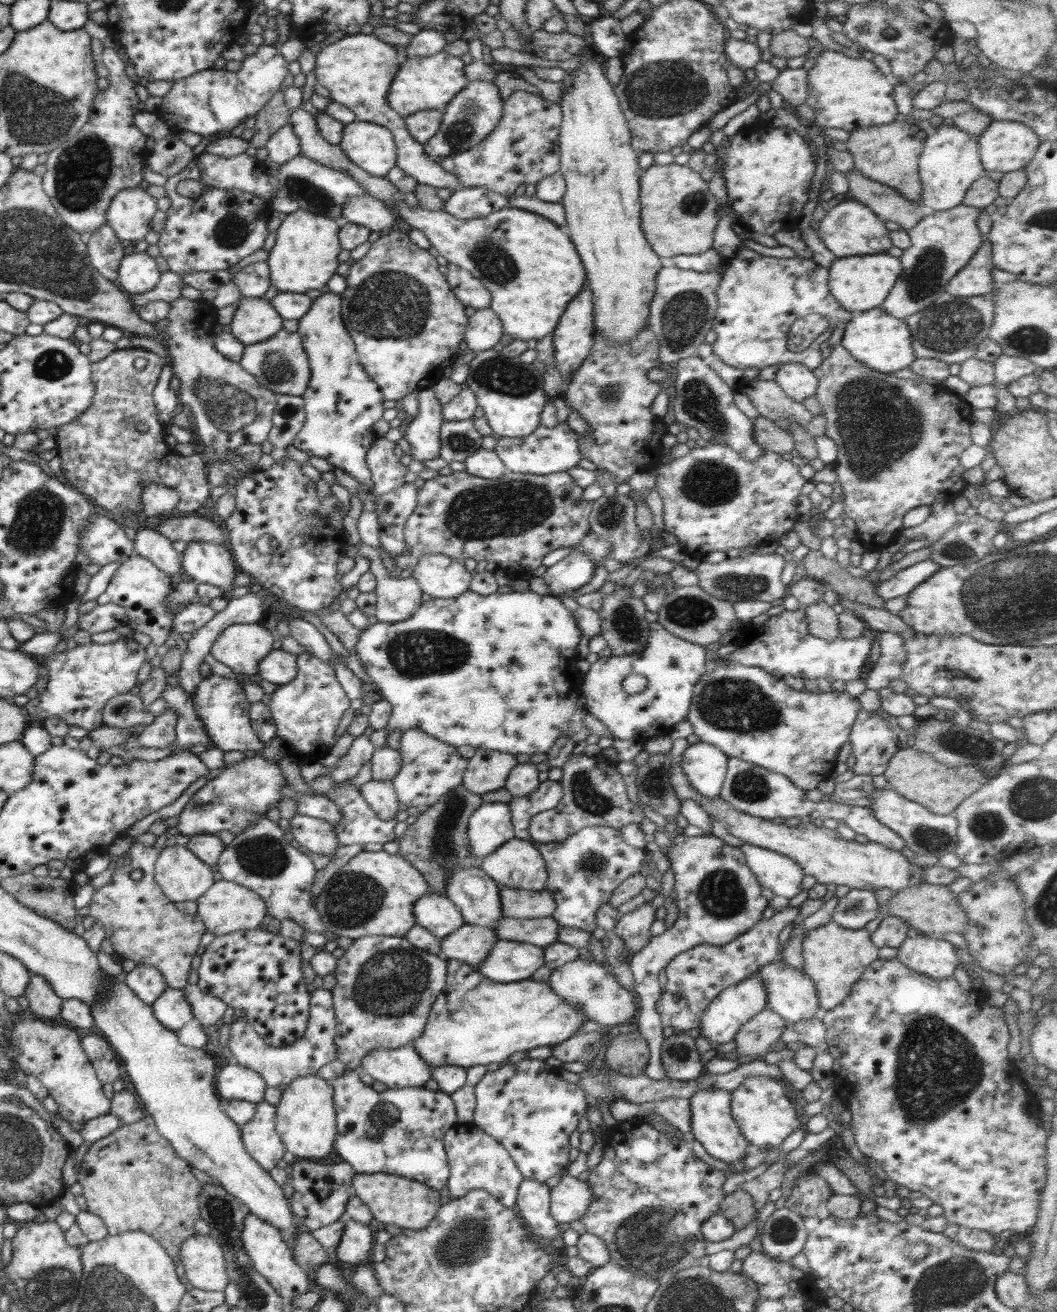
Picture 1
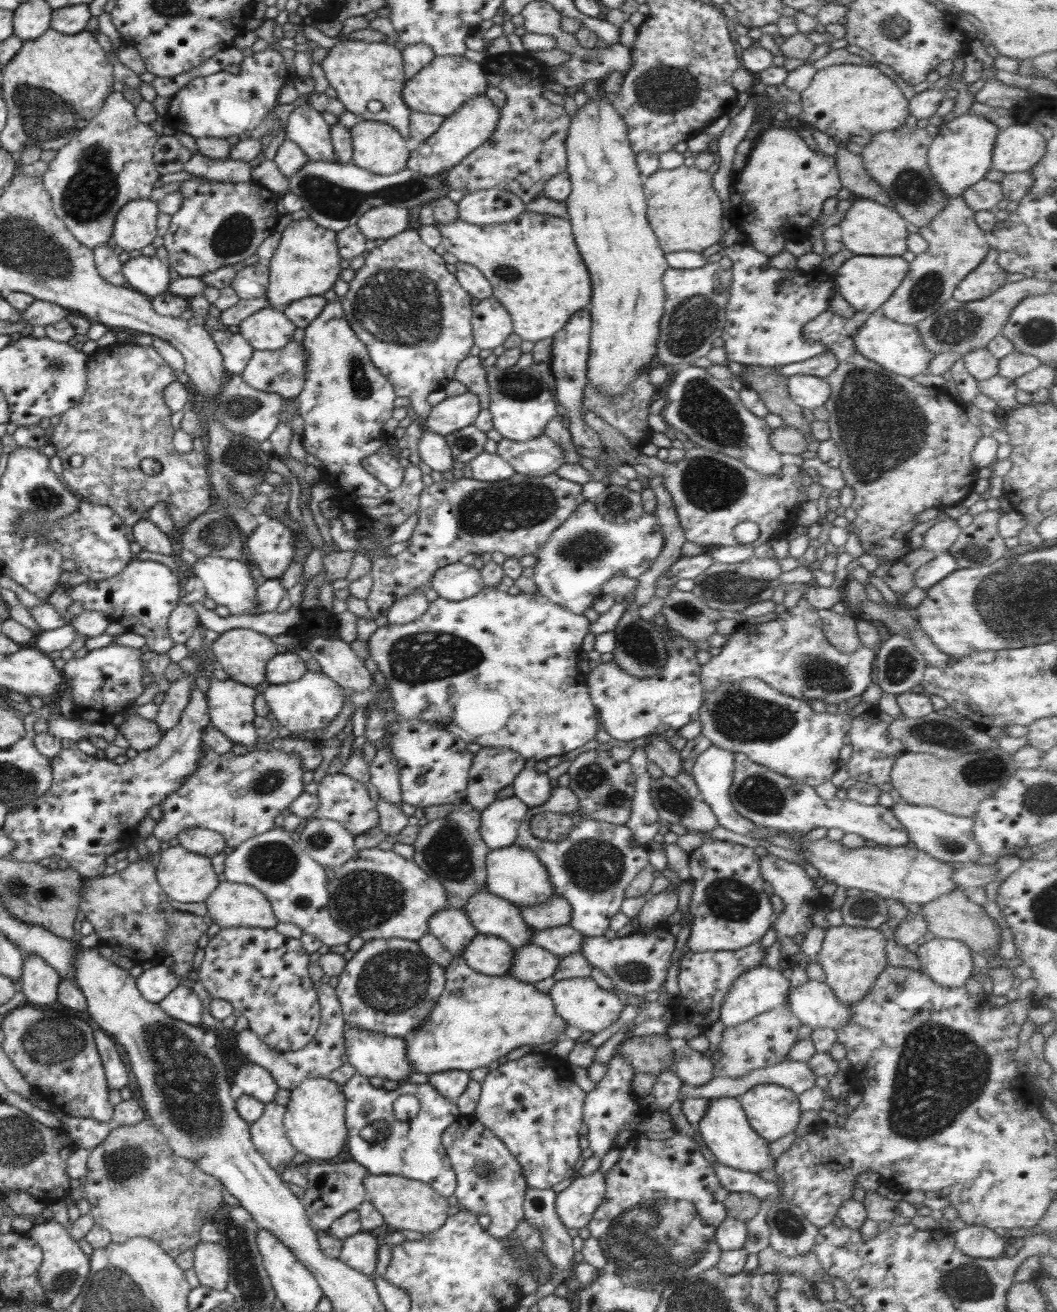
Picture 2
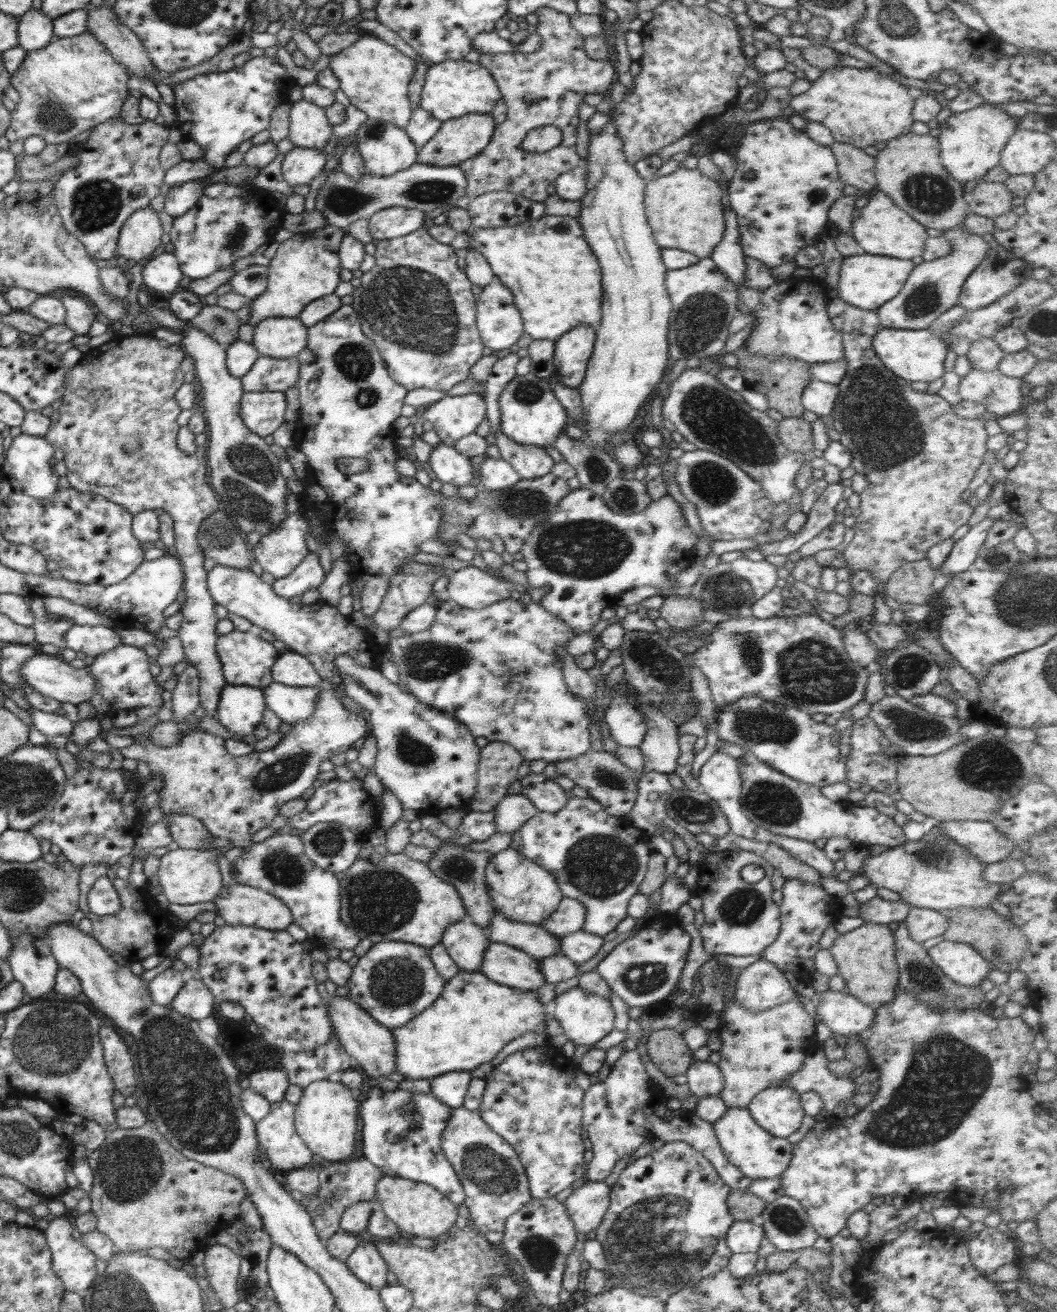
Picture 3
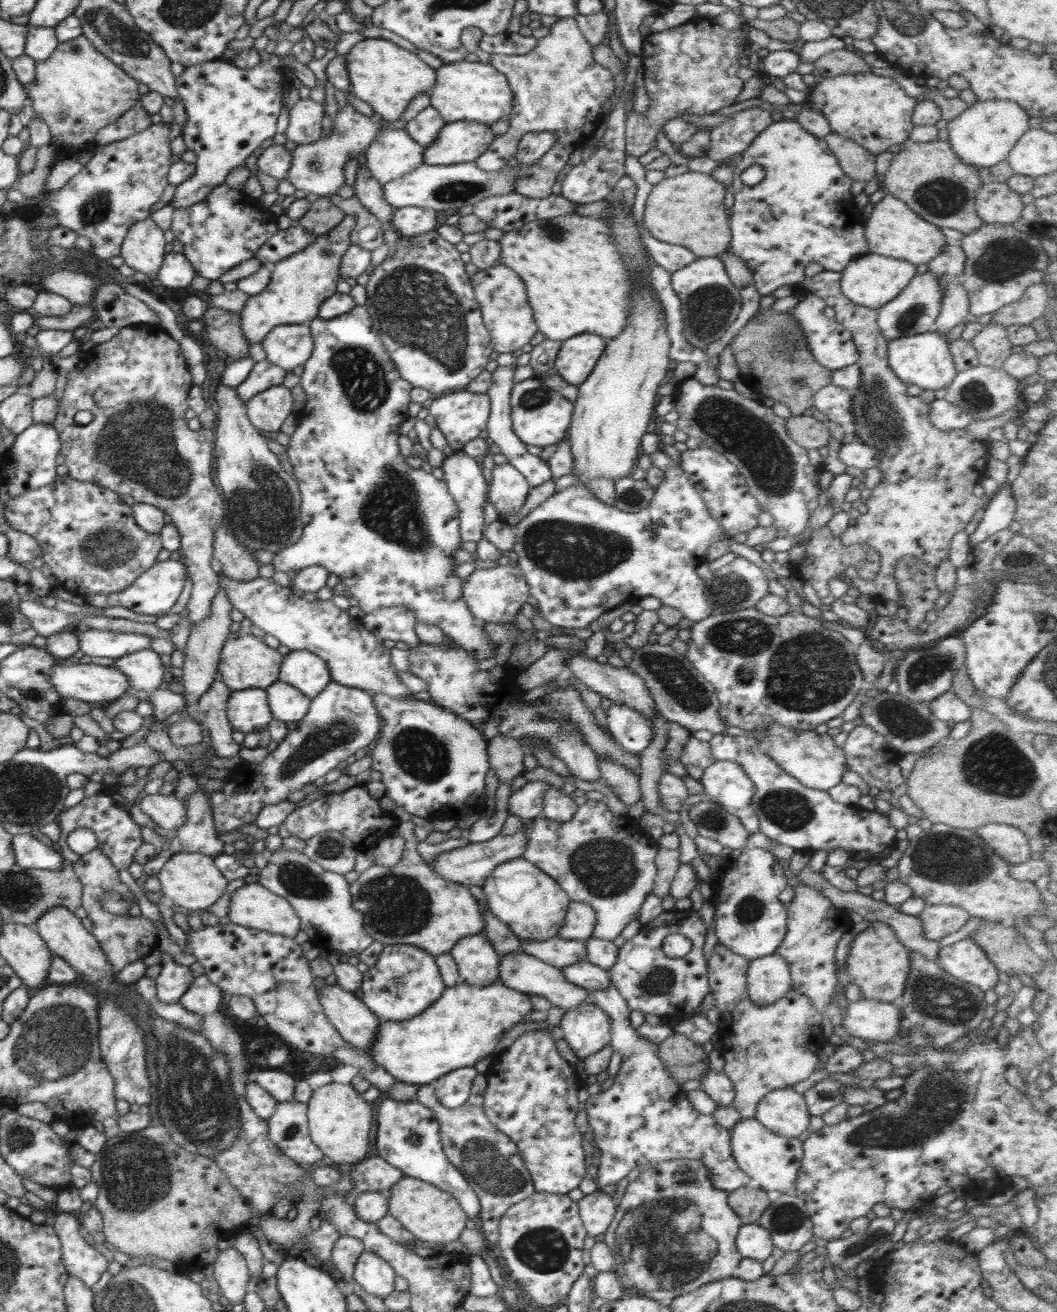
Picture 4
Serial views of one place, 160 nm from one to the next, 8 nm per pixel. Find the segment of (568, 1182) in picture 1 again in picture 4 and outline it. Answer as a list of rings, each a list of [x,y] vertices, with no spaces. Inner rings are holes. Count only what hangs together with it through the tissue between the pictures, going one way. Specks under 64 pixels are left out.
[[[596,1190],[585,1194],[577,1203],[587,1236],[605,1234],[616,1223],[617,1205],[605,1192]]]

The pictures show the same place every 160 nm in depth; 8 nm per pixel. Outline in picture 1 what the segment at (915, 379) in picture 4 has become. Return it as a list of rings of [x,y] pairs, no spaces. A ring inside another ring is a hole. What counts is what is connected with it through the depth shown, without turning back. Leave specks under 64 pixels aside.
[[[881,307],[853,314],[847,321],[841,345],[862,364],[883,373],[909,368],[917,359],[912,348],[911,332],[905,320],[888,314]]]

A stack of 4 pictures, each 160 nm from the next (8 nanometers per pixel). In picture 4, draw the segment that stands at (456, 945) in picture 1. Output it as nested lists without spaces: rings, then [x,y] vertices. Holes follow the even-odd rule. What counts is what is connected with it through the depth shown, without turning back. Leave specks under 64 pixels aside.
[[[522,951],[499,956],[499,978],[508,988],[526,993],[529,996],[533,994],[543,996],[552,1005],[563,1008],[565,1011],[574,1008],[576,1005],[590,1003],[587,989],[568,982],[561,969],[546,964],[546,962]]]

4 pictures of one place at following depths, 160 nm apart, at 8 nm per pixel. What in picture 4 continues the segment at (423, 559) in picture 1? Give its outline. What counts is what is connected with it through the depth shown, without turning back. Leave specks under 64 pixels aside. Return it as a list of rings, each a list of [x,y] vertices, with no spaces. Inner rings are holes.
[[[510,562],[490,569],[476,569],[465,579],[462,599],[470,613],[488,624],[516,624],[516,616],[524,603],[531,601],[530,587],[519,566]]]

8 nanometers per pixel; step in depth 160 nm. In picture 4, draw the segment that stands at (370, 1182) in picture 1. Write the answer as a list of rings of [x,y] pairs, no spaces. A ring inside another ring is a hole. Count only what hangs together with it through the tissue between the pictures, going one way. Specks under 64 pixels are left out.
[[[402,1176],[389,1190],[388,1214],[394,1216],[406,1231],[410,1231],[420,1242],[447,1244],[458,1240],[466,1229],[469,1217],[464,1213],[458,1201],[441,1188],[412,1177]]]

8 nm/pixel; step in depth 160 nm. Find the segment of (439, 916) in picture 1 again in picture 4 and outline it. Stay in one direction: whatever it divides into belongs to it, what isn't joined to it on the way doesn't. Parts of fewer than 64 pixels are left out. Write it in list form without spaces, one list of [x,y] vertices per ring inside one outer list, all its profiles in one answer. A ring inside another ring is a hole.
[[[483,933],[463,936],[449,952],[464,982],[483,987],[499,978],[499,954]]]

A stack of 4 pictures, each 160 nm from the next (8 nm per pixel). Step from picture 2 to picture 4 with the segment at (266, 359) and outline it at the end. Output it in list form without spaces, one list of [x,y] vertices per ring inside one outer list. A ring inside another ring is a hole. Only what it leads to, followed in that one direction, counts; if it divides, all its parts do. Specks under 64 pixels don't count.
[[[268,360],[254,363],[250,374],[242,381],[242,384],[235,388],[240,402],[246,404],[259,392],[268,390],[272,386],[282,385],[286,373],[286,369],[280,368]]]

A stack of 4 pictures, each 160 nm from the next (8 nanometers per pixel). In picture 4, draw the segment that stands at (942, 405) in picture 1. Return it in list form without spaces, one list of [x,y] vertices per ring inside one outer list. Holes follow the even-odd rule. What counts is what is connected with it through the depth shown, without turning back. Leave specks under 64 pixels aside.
[[[823,270],[813,277],[804,277],[798,288],[814,293],[821,298],[826,306],[835,310],[835,321],[847,328],[852,335],[854,346],[859,352],[858,364],[861,372],[860,386],[852,392],[852,409],[854,422],[849,429],[856,434],[856,443],[867,444],[879,450],[881,461],[880,472],[883,474],[881,482],[871,490],[871,495],[866,504],[868,511],[861,514],[854,525],[850,525],[840,536],[844,546],[852,544],[868,544],[878,552],[881,562],[879,571],[871,581],[864,580],[858,575],[857,570],[852,570],[852,565],[846,567],[845,580],[856,587],[862,594],[867,595],[876,602],[898,601],[900,593],[895,579],[896,563],[905,556],[912,555],[924,560],[936,568],[942,561],[949,560],[950,542],[956,532],[966,528],[972,520],[976,510],[983,508],[987,499],[972,493],[974,485],[986,475],[985,469],[989,459],[986,442],[976,440],[966,432],[966,429],[954,429],[948,432],[939,431],[929,417],[930,403],[920,397],[908,396],[907,384],[902,382],[888,364],[887,338],[881,333],[877,325],[877,309],[854,304],[842,294],[840,282],[841,273]]]

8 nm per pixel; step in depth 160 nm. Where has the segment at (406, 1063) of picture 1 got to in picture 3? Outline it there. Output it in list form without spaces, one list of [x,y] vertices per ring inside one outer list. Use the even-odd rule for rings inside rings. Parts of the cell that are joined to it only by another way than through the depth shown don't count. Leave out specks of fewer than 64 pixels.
[[[334,995],[326,1005],[340,1044],[368,1080],[373,1082],[391,1072],[397,1072],[396,1045],[391,1029],[378,1024],[377,1020],[374,1020],[359,1004],[348,1000],[345,996]]]

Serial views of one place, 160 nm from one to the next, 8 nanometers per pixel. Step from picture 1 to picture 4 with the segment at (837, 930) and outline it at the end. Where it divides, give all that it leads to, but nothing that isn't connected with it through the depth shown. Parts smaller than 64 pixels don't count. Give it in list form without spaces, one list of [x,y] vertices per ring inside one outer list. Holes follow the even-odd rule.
[[[871,922],[851,942],[846,958],[851,982],[858,985],[864,999],[898,1003],[910,972],[909,954],[910,949],[898,940],[896,933],[887,924]]]

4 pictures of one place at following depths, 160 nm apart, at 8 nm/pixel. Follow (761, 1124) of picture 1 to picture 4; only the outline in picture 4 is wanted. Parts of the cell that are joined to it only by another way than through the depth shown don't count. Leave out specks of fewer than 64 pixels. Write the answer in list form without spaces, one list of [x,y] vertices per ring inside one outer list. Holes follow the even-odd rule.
[[[790,1087],[766,1094],[757,1104],[755,1120],[778,1136],[804,1137],[810,1124],[806,1102]]]

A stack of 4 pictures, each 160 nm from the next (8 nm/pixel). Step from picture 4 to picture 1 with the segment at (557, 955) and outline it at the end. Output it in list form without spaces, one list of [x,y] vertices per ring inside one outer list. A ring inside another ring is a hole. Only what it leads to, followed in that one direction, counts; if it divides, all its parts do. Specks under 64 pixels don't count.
[[[478,867],[456,869],[445,895],[458,907],[468,924],[495,929],[503,916],[499,886]]]

